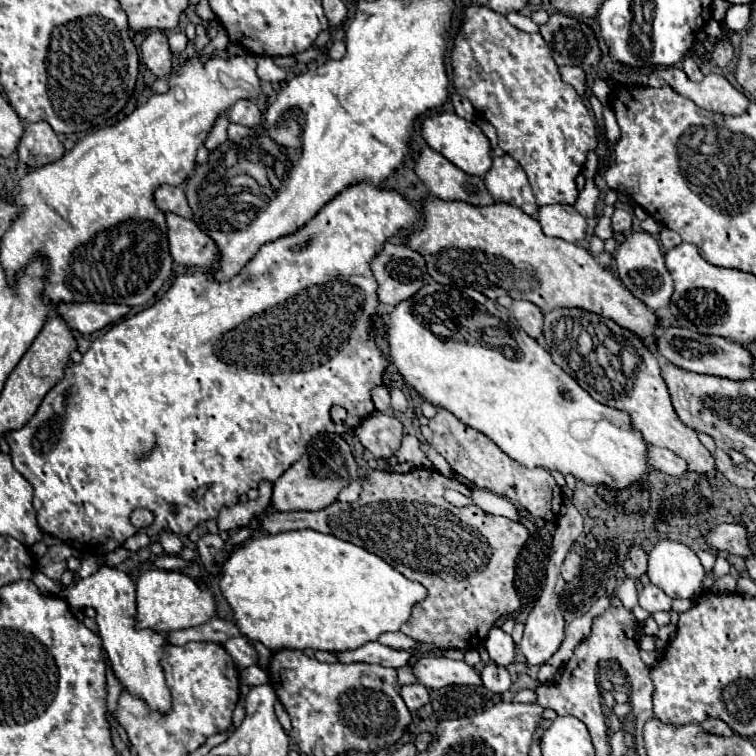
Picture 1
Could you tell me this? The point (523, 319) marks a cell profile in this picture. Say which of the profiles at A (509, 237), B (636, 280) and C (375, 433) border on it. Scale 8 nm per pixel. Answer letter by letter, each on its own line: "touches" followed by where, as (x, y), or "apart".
A: touches (531, 302)
B: apart
C: apart

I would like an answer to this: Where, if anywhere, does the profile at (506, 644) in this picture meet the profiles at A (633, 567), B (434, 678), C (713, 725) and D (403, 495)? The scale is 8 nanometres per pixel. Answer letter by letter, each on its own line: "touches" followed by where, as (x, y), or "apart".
A: apart
B: apart
C: apart
D: touches (488, 632)

